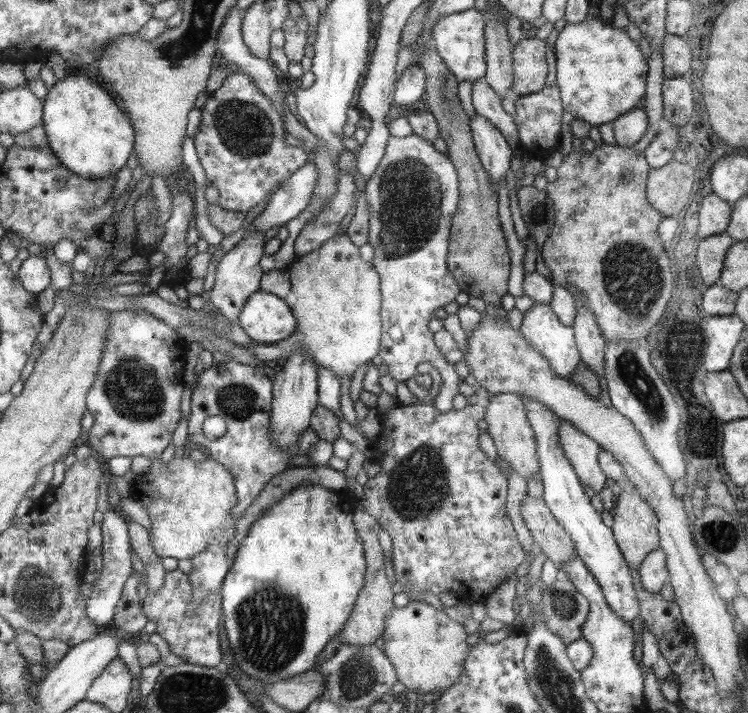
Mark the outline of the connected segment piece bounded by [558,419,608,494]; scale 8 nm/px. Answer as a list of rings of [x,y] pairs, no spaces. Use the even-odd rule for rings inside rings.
[[[560,419],[558,424],[558,439],[566,458],[574,465],[574,470],[577,470],[578,478],[587,487],[592,487],[595,494],[600,494],[608,479],[601,469],[600,458],[596,458],[600,456],[601,445],[582,431],[576,430],[565,419]]]

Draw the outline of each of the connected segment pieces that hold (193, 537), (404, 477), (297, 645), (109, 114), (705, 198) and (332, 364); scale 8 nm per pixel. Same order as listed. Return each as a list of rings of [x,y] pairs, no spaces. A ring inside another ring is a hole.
[[[188,453],[176,456],[169,461],[163,462],[160,458],[152,460],[150,472],[138,475],[131,484],[131,499],[134,499],[145,506],[151,520],[151,543],[161,558],[182,558],[191,559],[195,554],[201,553],[210,541],[220,541],[223,547],[234,538],[235,518],[231,516],[232,510],[238,506],[236,482],[232,474],[226,470],[222,463],[213,459],[210,454],[202,461],[196,461]]]
[[[422,363],[417,367],[418,375],[426,374],[432,377],[432,386],[428,390],[422,386],[418,386],[414,379],[406,381],[406,385],[410,392],[416,398],[414,402],[408,405],[398,404],[397,407],[388,412],[380,413],[378,415],[382,422],[382,429],[378,438],[371,442],[371,459],[379,461],[381,470],[376,476],[369,478],[368,482],[363,486],[364,496],[359,500],[360,506],[364,508],[366,513],[373,515],[379,523],[382,523],[383,530],[390,534],[392,543],[392,566],[395,572],[395,578],[398,585],[407,586],[405,592],[410,602],[422,602],[424,594],[444,594],[444,592],[452,591],[457,596],[457,599],[462,603],[476,603],[483,602],[489,595],[491,595],[502,583],[509,580],[509,576],[526,560],[527,554],[525,548],[522,546],[520,538],[516,538],[514,532],[514,525],[510,514],[506,514],[506,492],[509,492],[506,478],[500,474],[501,470],[496,468],[496,464],[484,456],[484,452],[478,446],[478,420],[484,419],[485,408],[479,406],[477,403],[474,405],[468,404],[460,410],[453,408],[450,412],[442,414],[441,411],[434,407],[434,400],[439,394],[443,386],[443,381],[438,370],[429,363]]]
[[[316,483],[301,484],[292,492],[284,494],[282,502],[274,504],[270,510],[263,512],[262,516],[253,522],[249,531],[244,535],[245,539],[241,542],[234,562],[225,576],[220,593],[222,610],[225,611],[225,617],[223,618],[224,630],[226,630],[228,642],[234,650],[238,666],[246,674],[250,674],[250,676],[254,676],[254,678],[262,680],[264,683],[275,683],[312,669],[321,652],[325,650],[329,642],[341,632],[343,626],[348,622],[358,595],[365,586],[365,570],[368,563],[365,561],[364,539],[358,534],[357,528],[354,528],[355,518],[352,518],[352,512],[350,512],[351,505],[349,505],[348,512],[346,512],[342,508],[342,504],[344,502],[340,500],[340,496],[336,492],[332,492],[328,487]]]
[[[68,67],[66,77],[58,80],[45,98],[44,125],[58,158],[84,178],[116,175],[134,150],[133,124],[98,81],[80,73],[77,67]]]
[[[713,192],[699,196],[698,203],[701,209],[697,237],[702,240],[706,237],[727,232],[726,228],[729,228],[731,221],[731,204],[726,204],[724,199],[718,198],[718,195]]]
[[[347,234],[334,235],[323,242],[318,249],[306,253],[304,256],[294,261],[288,268],[291,280],[291,292],[296,295],[294,304],[294,314],[297,315],[297,330],[292,336],[272,345],[256,343],[251,339],[250,345],[244,347],[248,349],[254,358],[266,361],[274,365],[288,360],[294,350],[308,350],[308,355],[324,369],[332,370],[332,374],[342,380],[342,378],[353,378],[352,372],[356,372],[358,366],[370,362],[380,347],[380,332],[384,332],[384,327],[380,324],[380,281],[381,275],[375,266],[364,262],[360,258],[360,252],[356,245],[350,241]]]

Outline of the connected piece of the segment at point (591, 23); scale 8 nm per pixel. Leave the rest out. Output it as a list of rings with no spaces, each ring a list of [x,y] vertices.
[[[586,16],[584,22],[566,23],[555,42],[556,78],[565,111],[592,126],[617,120],[638,106],[646,94],[648,58],[626,29],[613,25],[612,20]]]

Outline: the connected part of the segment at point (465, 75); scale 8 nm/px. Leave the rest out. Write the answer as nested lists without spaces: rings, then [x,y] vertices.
[[[474,8],[457,14],[442,16],[440,22],[437,22],[433,28],[432,44],[448,68],[455,74],[458,82],[467,80],[473,83],[485,76],[488,68],[488,56],[485,54],[486,25],[486,14]]]

